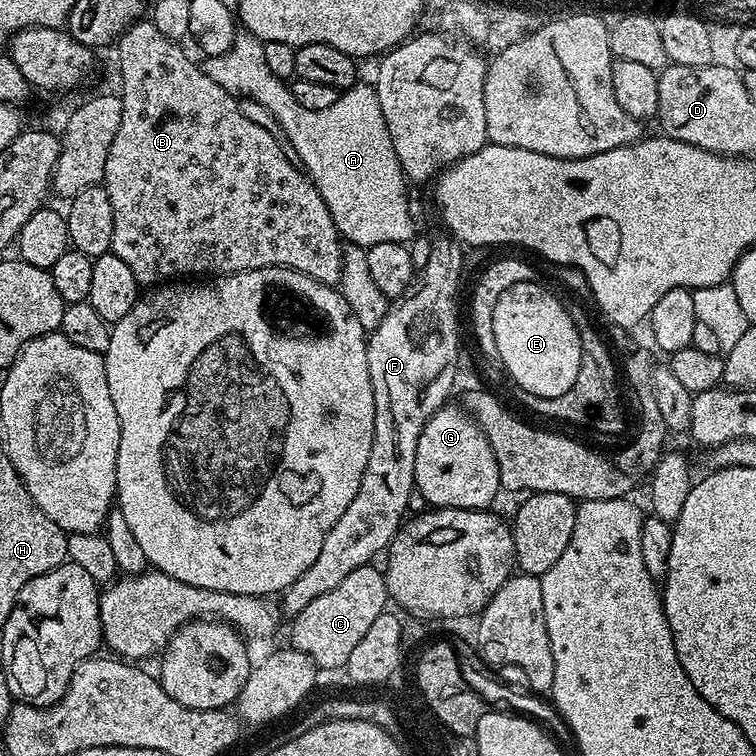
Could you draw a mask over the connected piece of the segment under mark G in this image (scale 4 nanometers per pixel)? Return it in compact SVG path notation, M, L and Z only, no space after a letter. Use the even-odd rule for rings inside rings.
M445 406L426 422L414 454L415 491L432 508L484 510L502 489L498 462L484 431L463 407Z

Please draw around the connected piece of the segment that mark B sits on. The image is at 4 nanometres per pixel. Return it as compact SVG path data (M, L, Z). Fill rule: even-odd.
M141 18L129 25L115 45L116 60L120 63L118 95L122 102L122 126L118 126L114 142L110 142L110 154L106 154L106 170L102 181L110 198L110 206L114 206L111 252L122 258L126 266L130 266L130 274L134 274L140 286L156 286L169 278L215 278L259 268L292 268L323 284L339 285L345 245L339 230L334 226L330 210L326 210L326 202L322 202L322 194L318 194L312 181L293 161L284 157L282 144L274 142L272 135L262 130L258 122L250 122L250 118L242 115L240 100L222 90L222 86L213 82L203 67L199 63L195 64L180 47L177 41L166 38L166 34L162 34L162 30L158 30L158 26L154 26L148 18Z

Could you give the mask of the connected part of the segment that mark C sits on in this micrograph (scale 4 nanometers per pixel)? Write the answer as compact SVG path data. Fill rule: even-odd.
M368 569L355 572L355 575L348 577L348 580L339 586L334 586L334 590L314 598L314 602L310 602L306 610L291 617L291 647L297 648L299 652L311 658L317 669L343 669L354 646L358 645L366 630L374 623L382 603L384 603L384 589L380 577Z

